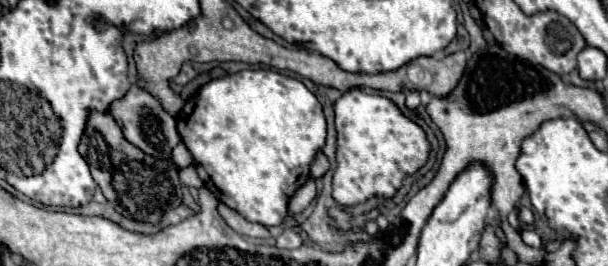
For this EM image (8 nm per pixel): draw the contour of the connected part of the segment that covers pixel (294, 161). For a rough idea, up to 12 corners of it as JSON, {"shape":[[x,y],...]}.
{"shape":[[249,68],[176,116],[198,176],[278,226],[326,120],[300,80]]}

